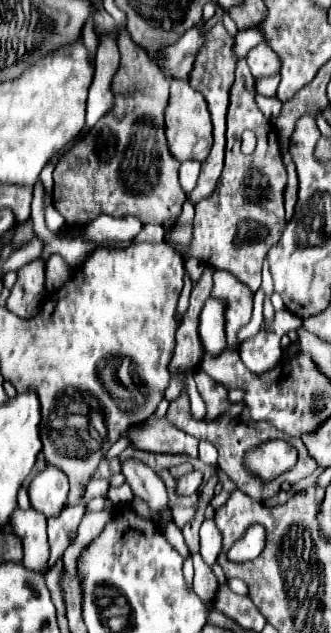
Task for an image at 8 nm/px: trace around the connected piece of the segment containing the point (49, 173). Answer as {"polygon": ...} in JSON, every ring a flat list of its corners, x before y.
{"polygon":[[48,162,43,171,40,173,40,181,43,183,45,190,51,195,54,186,53,172,55,170,55,164]]}

